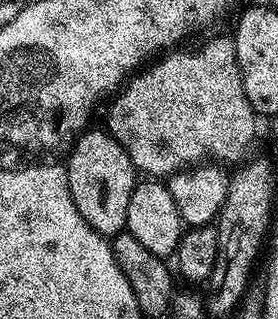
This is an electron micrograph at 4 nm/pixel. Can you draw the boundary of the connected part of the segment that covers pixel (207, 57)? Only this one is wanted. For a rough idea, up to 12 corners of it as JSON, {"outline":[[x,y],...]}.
{"outline":[[234,38],[168,50],[106,130],[136,172],[235,163],[255,139]]}

